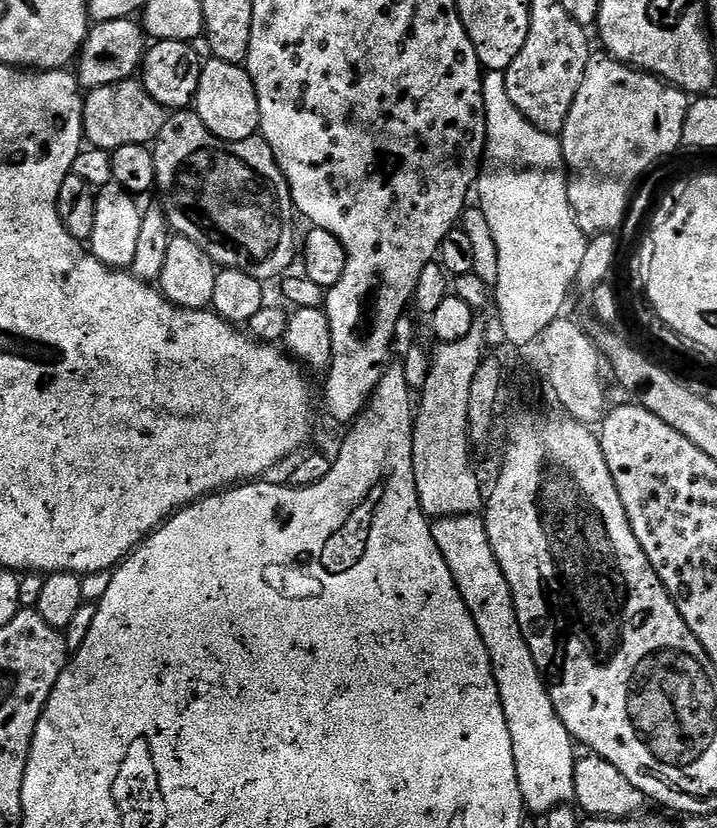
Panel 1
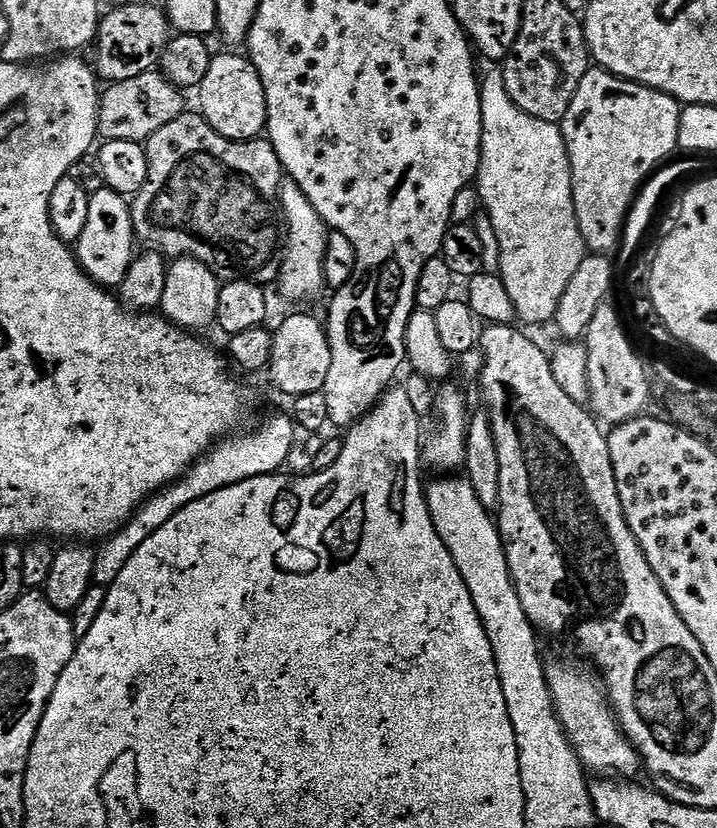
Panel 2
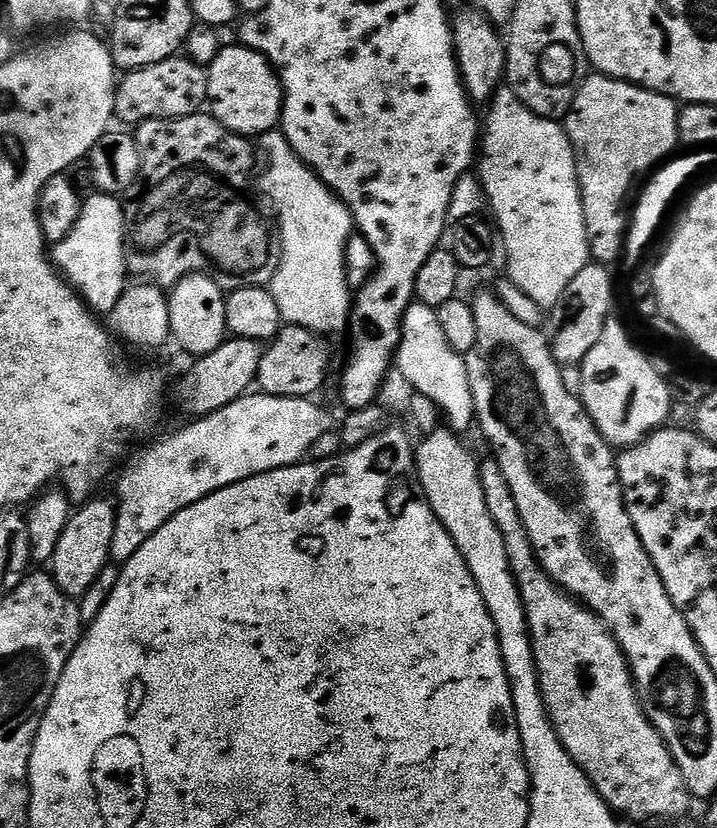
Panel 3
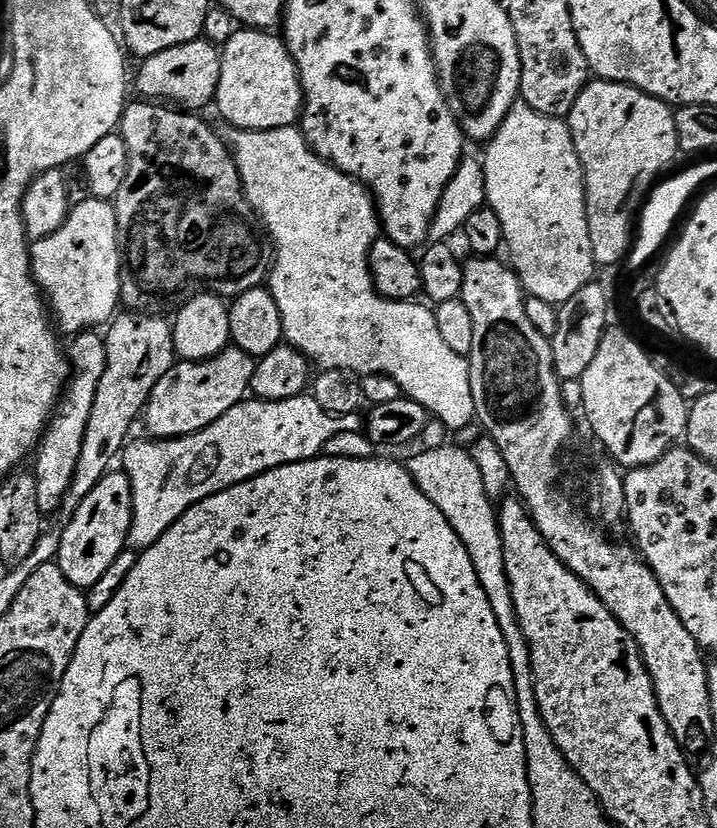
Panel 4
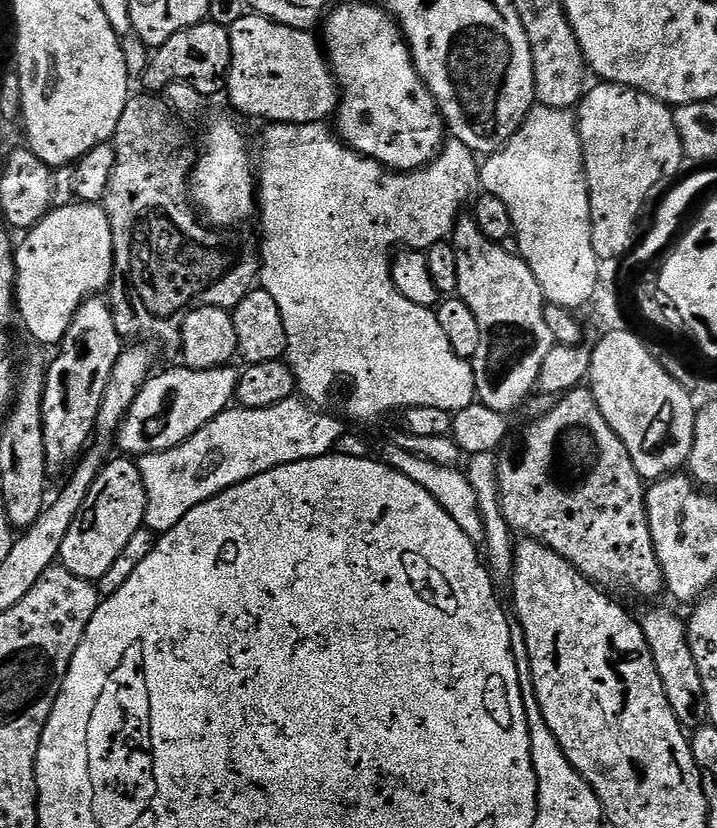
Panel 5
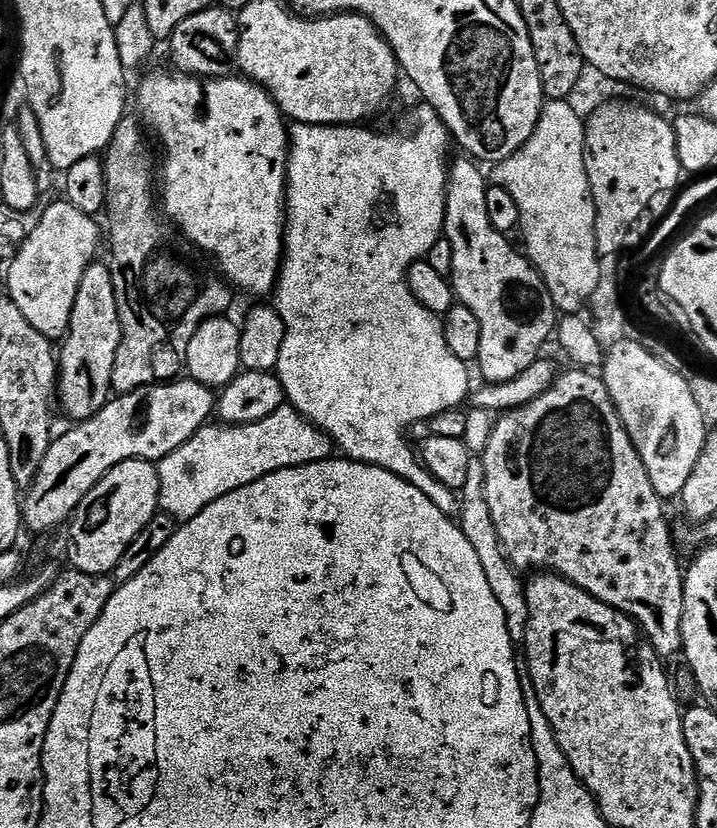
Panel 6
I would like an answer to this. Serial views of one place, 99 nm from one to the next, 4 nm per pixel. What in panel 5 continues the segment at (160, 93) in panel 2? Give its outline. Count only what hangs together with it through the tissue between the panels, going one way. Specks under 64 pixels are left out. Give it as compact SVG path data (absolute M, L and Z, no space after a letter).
M205 22L195 24L170 38L163 46L151 53L148 69L144 71L142 83L147 91L152 94L159 93L159 88L167 84L189 84L196 92L204 96L212 96L216 91L225 87L228 71L232 65L232 51L228 29Z

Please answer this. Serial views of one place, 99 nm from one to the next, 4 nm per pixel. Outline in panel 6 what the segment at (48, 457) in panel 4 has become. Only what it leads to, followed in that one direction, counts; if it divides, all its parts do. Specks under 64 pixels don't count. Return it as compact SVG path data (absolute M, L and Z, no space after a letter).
M97 258L78 282L78 298L70 314L68 334L58 348L58 404L64 407L72 422L88 420L108 404L113 395L114 362L122 342L122 326L118 318L118 298L114 294L111 263Z

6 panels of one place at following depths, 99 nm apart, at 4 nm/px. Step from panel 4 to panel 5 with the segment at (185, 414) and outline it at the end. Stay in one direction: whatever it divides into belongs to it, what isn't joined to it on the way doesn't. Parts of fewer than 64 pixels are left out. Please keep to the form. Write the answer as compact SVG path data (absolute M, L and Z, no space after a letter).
M179 367L172 368L161 376L153 375L140 389L118 436L128 451L125 453L149 456L151 452L169 452L171 448L185 444L193 434L205 428L236 400L236 387L240 385L240 377L235 367Z

